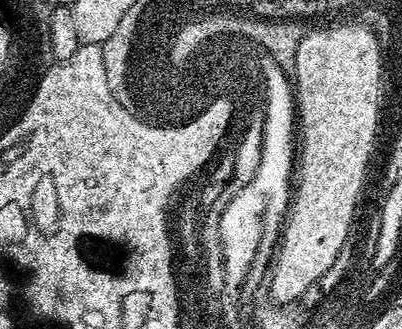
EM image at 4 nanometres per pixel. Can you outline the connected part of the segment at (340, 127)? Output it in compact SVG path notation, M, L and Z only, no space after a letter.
M355 22L349 24L338 24L335 28L327 28L326 26L316 27L318 36L305 42L300 42L297 50L292 55L294 61L294 72L292 70L292 88L296 93L296 124L300 129L300 136L302 132L302 157L300 155L296 160L296 180L298 178L298 185L295 183L292 188L292 199L289 203L289 209L285 215L284 227L281 229L280 236L282 236L282 245L278 248L278 257L274 260L274 273L268 277L269 283L276 286L276 295L282 296L286 299L288 296L298 294L301 298L304 297L305 291L312 288L313 282L316 279L327 277L329 274L329 267L334 260L334 252L339 246L344 246L348 243L348 236L346 236L346 228L350 228L354 224L354 203L362 196L362 186L366 182L366 176L371 171L370 167L366 165L366 152L370 152L372 138L374 133L375 120L375 97L377 91L377 74L378 74L378 49L374 47L370 36L366 36L366 29Z

